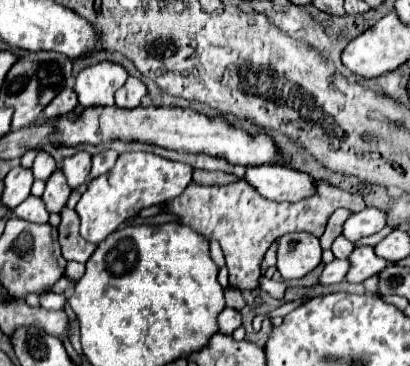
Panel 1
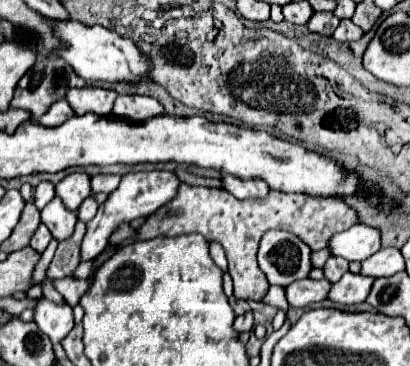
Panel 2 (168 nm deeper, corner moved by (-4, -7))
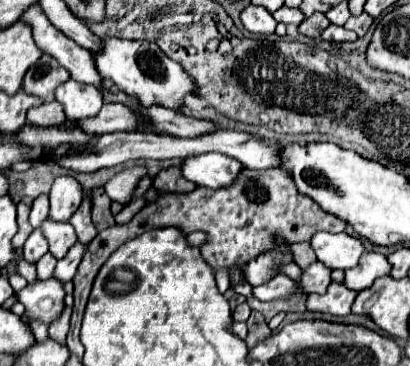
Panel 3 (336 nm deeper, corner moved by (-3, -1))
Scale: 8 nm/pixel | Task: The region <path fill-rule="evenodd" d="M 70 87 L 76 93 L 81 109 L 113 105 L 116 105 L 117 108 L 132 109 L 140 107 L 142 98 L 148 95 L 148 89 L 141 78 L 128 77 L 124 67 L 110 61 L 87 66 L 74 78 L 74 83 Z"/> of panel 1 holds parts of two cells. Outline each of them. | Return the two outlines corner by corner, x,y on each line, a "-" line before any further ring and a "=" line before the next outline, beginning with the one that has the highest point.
102,61
81,70
70,87
76,93
81,109
113,106
116,90
122,87
128,78
126,70
120,64
=
129,77
114,95
117,108
132,109
140,107
142,98
148,95
148,89
141,78

